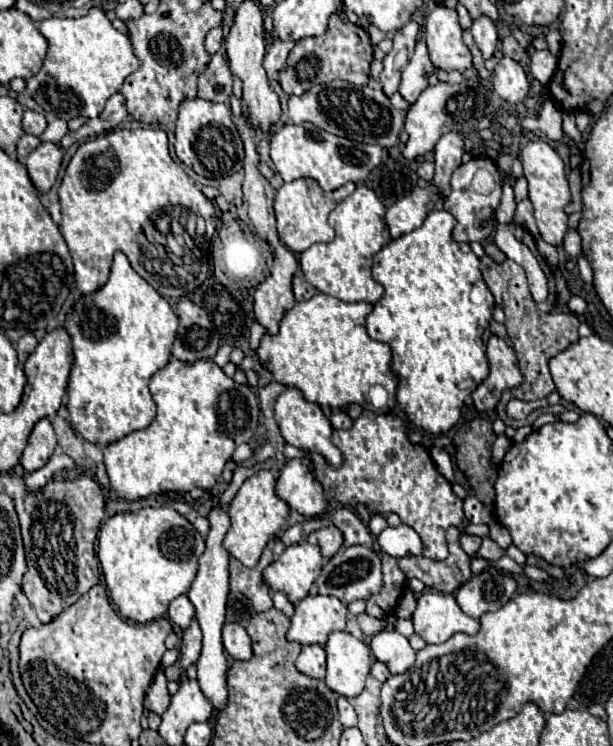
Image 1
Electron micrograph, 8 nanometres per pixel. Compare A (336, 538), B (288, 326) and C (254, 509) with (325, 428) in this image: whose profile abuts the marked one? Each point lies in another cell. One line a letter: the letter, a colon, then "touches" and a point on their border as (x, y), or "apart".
A: apart
B: touches (305, 397)
C: apart

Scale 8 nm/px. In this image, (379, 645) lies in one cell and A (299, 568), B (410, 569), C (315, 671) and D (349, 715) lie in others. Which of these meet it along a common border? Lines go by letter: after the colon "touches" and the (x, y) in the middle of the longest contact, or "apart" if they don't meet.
A: apart
B: apart
C: apart
D: apart

